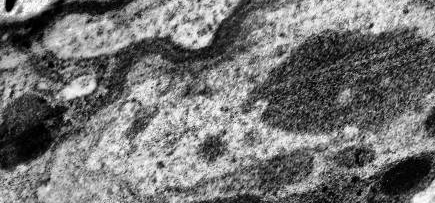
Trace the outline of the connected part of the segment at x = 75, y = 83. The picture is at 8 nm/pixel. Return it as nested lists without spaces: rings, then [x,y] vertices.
[[[80,74],[76,78],[72,78],[60,92],[56,92],[56,100],[60,102],[72,102],[84,96],[90,96],[98,86],[98,78],[94,78],[92,74]]]

